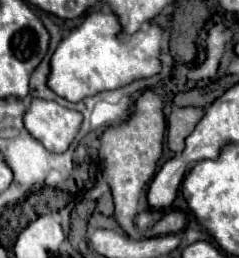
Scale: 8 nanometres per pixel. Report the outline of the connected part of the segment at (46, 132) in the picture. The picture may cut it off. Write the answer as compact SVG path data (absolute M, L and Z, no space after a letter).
M33 98L23 118L29 134L53 154L65 152L71 146L81 128L81 120L83 116L79 112L43 98Z

